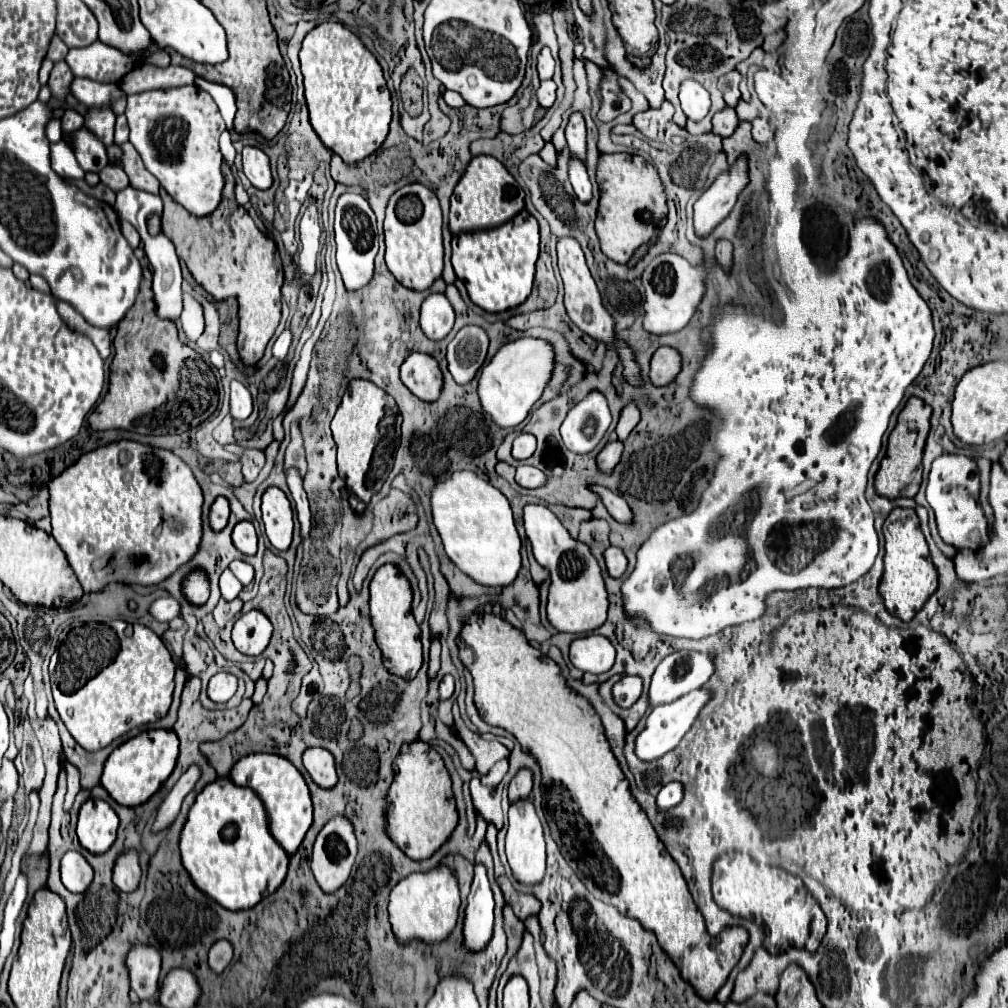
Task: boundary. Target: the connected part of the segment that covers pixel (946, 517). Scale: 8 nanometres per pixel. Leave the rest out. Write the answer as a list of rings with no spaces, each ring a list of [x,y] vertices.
[[[940,455],[934,459],[930,475],[928,475],[928,487],[926,487],[926,499],[930,507],[936,513],[938,533],[944,543],[962,549],[978,551],[988,545],[988,525],[984,511],[978,501],[980,493],[980,479],[978,479],[978,467],[972,459],[964,455]]]

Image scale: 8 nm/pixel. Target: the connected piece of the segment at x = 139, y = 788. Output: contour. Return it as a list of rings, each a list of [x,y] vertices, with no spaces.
[[[166,729],[146,731],[112,751],[102,773],[102,787],[110,793],[110,797],[116,803],[124,807],[136,807],[140,803],[146,803],[174,771],[176,757],[178,757],[178,737],[174,731]]]

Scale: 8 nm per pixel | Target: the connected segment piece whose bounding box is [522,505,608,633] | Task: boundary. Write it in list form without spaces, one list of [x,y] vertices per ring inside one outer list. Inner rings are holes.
[[[544,505],[524,507],[524,529],[534,557],[550,571],[550,593],[546,615],[550,625],[558,633],[588,633],[598,629],[606,621],[608,597],[602,581],[602,571],[592,557],[588,545],[572,539],[556,515]]]

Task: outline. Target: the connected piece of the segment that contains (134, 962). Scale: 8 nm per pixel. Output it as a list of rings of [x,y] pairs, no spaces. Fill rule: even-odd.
[[[134,945],[126,963],[130,967],[130,985],[138,999],[152,999],[158,993],[160,953],[148,945]]]

